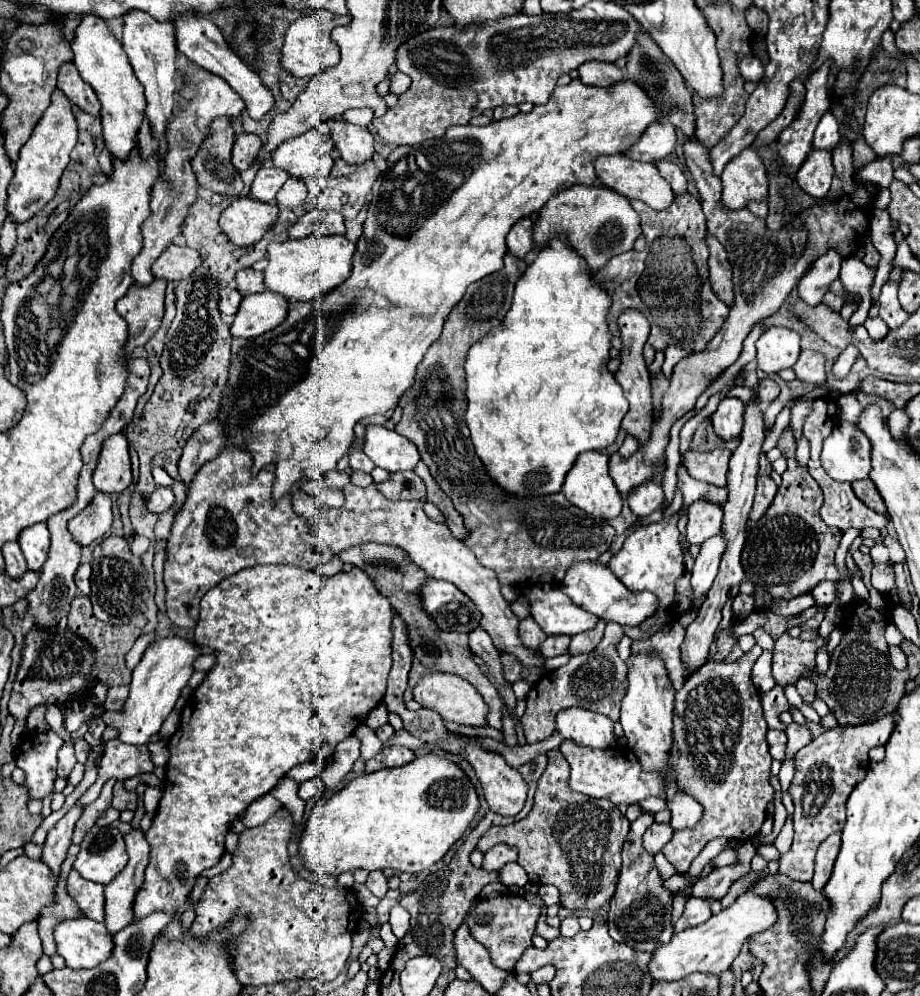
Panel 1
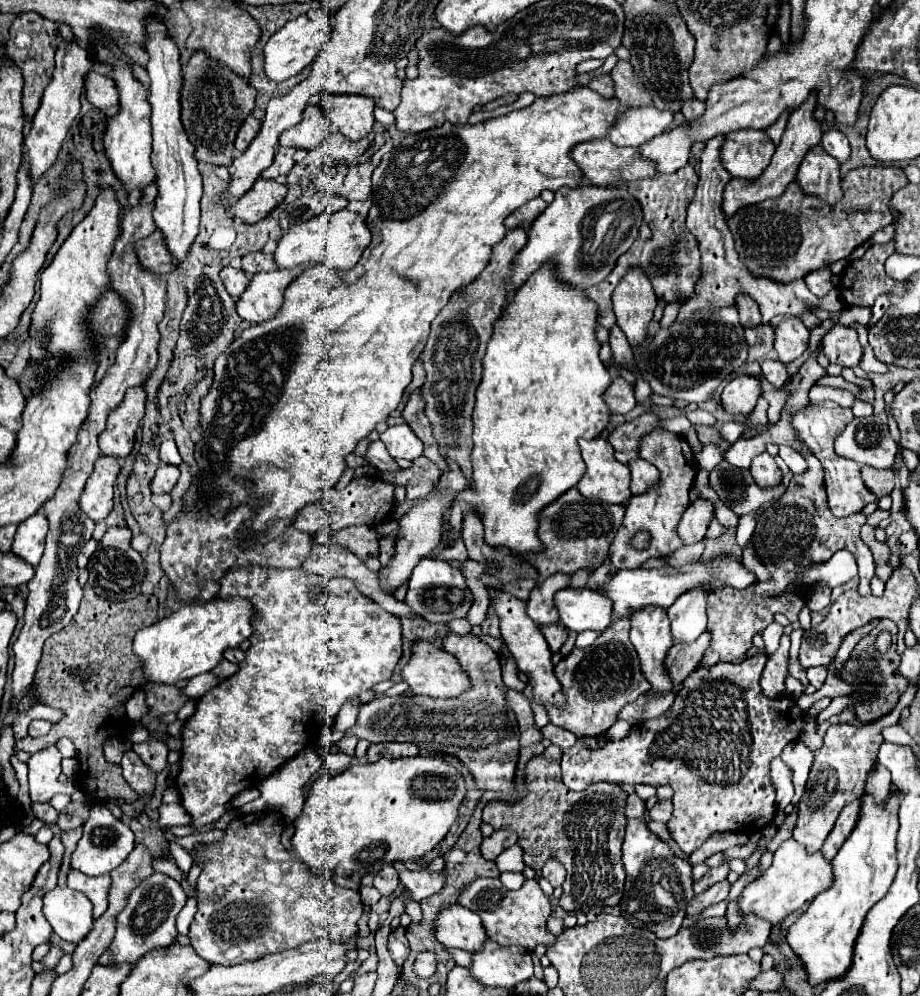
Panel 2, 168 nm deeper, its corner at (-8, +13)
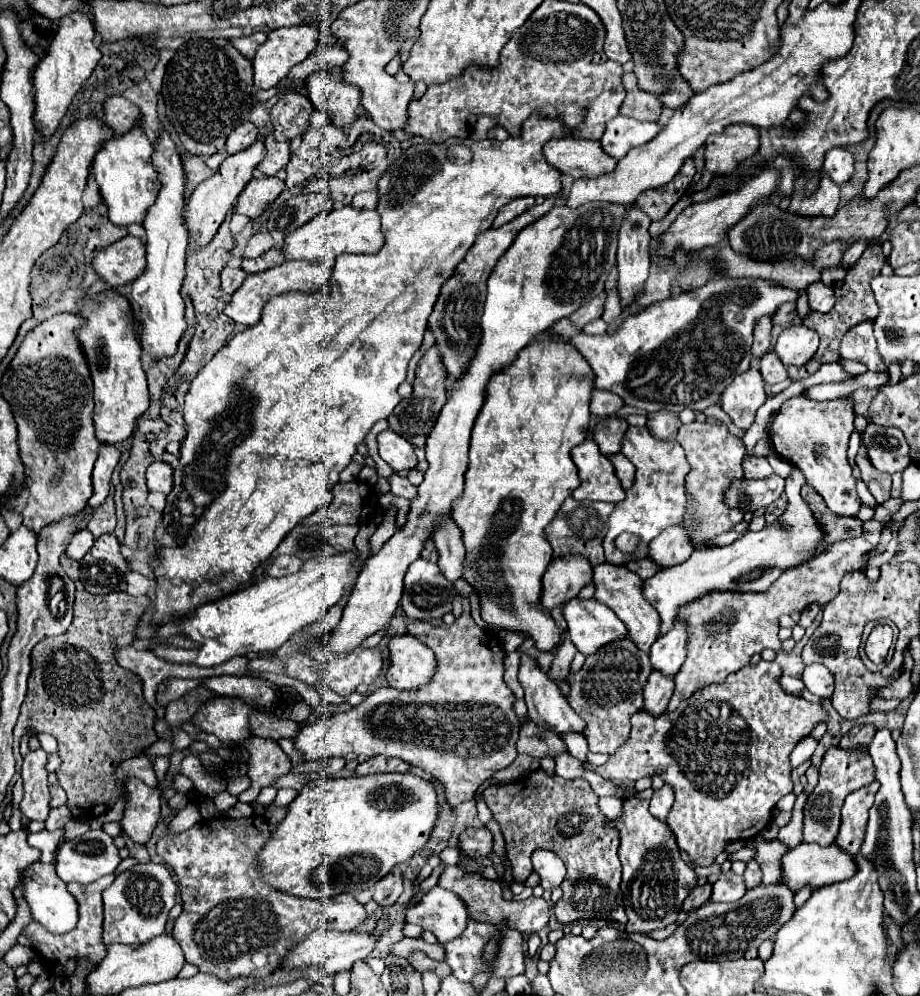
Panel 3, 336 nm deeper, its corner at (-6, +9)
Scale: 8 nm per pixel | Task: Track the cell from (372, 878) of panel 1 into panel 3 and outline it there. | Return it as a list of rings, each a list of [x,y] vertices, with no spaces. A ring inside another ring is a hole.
[[[400,867],[392,869],[392,873],[388,873],[386,877],[382,877],[376,885],[374,885],[374,901],[378,905],[392,905],[402,893],[402,873]]]

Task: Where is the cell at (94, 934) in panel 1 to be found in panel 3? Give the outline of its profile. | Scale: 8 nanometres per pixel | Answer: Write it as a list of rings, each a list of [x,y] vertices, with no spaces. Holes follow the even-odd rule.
[[[38,861],[38,863],[30,865],[22,873],[22,877],[24,877],[24,897],[26,897],[28,905],[30,905],[34,921],[38,921],[50,933],[56,933],[56,935],[64,935],[64,933],[76,929],[76,921],[78,921],[76,899],[68,893],[66,883],[56,875],[54,865],[44,865],[44,863]]]

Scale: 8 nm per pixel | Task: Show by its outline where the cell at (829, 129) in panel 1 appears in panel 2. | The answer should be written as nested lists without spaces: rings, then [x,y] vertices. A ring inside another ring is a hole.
[[[830,129],[822,135],[822,141],[820,145],[824,147],[824,151],[828,155],[832,155],[838,163],[844,163],[848,157],[850,157],[850,145],[848,145],[848,139],[842,131],[838,129]]]

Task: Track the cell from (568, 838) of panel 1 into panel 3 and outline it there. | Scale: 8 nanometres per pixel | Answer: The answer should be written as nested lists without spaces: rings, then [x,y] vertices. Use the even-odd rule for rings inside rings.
[[[536,769],[530,775],[508,783],[500,787],[486,787],[484,791],[484,801],[488,803],[492,817],[498,821],[500,831],[506,839],[506,851],[508,851],[508,861],[514,869],[514,879],[524,881],[532,873],[532,863],[530,855],[536,849],[548,849],[554,851],[566,865],[568,873],[562,883],[562,899],[556,903],[554,913],[560,923],[572,923],[580,919],[612,919],[618,923],[626,923],[626,913],[624,913],[624,903],[622,903],[622,893],[620,893],[620,877],[622,877],[622,865],[618,859],[618,835],[612,825],[608,825],[608,817],[600,811],[598,807],[598,795],[592,791],[592,787],[584,779],[574,779],[566,781],[558,775],[548,775],[544,769]],[[590,885],[604,885],[608,887],[608,899],[602,897],[598,889],[592,889]]]

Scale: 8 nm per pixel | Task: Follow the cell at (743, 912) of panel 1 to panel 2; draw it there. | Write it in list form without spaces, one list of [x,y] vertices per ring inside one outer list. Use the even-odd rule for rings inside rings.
[[[788,839],[774,851],[772,867],[760,879],[744,887],[738,907],[744,915],[754,911],[758,917],[774,925],[780,919],[788,917],[790,913],[798,911],[804,903],[812,901],[818,893],[826,891],[832,885],[832,881],[834,881],[832,863],[824,859],[822,851],[816,851],[810,855],[800,843],[796,843],[794,839]]]

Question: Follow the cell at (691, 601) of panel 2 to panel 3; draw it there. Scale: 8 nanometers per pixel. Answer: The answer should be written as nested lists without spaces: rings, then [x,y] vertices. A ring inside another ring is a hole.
[[[682,617],[674,619],[672,629],[658,637],[650,649],[650,663],[664,675],[676,675],[684,663],[688,647],[688,625]]]

